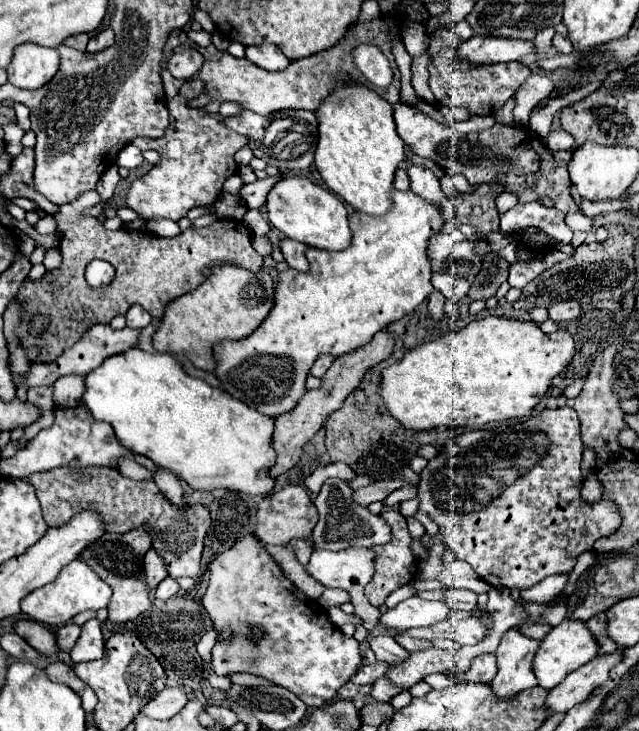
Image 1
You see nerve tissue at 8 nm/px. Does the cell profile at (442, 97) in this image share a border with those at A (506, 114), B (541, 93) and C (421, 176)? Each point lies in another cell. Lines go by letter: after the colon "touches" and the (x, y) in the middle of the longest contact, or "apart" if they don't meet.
A: touches (503, 105)
B: touches (523, 82)
C: apart

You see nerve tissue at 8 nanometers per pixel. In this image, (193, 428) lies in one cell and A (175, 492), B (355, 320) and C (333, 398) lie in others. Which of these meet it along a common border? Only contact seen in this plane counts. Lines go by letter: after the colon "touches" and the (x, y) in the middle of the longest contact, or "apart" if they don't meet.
A: touches (169, 471)
B: touches (263, 413)
C: touches (273, 451)

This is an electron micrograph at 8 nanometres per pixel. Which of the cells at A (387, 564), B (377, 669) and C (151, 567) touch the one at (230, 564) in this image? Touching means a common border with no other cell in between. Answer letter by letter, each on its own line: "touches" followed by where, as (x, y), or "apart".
A: apart
B: touches (356, 672)
C: apart

